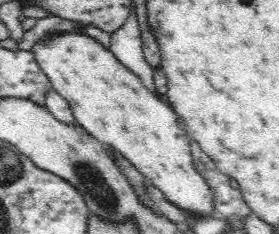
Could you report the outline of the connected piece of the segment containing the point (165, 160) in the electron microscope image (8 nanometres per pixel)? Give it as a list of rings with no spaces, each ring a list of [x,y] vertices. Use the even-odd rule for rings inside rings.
[[[51,32],[46,39],[37,41],[32,48],[35,60],[41,70],[49,77],[52,88],[69,101],[70,110],[78,125],[83,124],[93,138],[109,144],[123,156],[126,156],[151,184],[159,188],[165,196],[185,211],[207,215],[213,212],[212,190],[195,167],[191,153],[191,138],[181,128],[177,113],[169,103],[155,96],[143,86],[141,79],[129,70],[119,58],[104,47],[97,39],[75,32]]]

